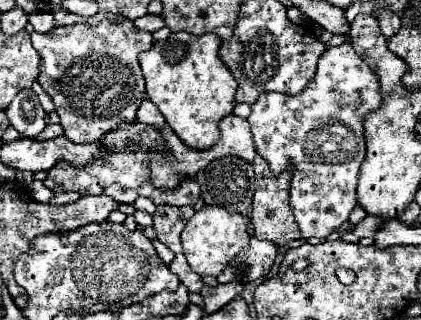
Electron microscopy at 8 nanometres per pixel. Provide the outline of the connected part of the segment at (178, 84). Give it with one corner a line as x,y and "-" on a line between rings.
173,32
167,40
155,42
151,50
141,52
139,64
147,84
147,98
159,108
167,126
193,150
213,148
219,140
221,116
235,108
237,80
219,58
221,40
215,34
195,36

